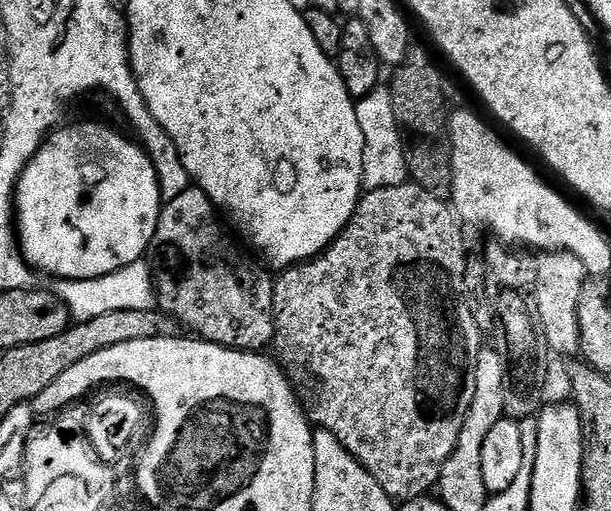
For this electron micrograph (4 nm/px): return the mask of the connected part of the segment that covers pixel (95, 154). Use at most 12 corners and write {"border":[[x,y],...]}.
{"border":[[55,128],[16,190],[31,270],[147,256],[164,196],[137,140]]}

